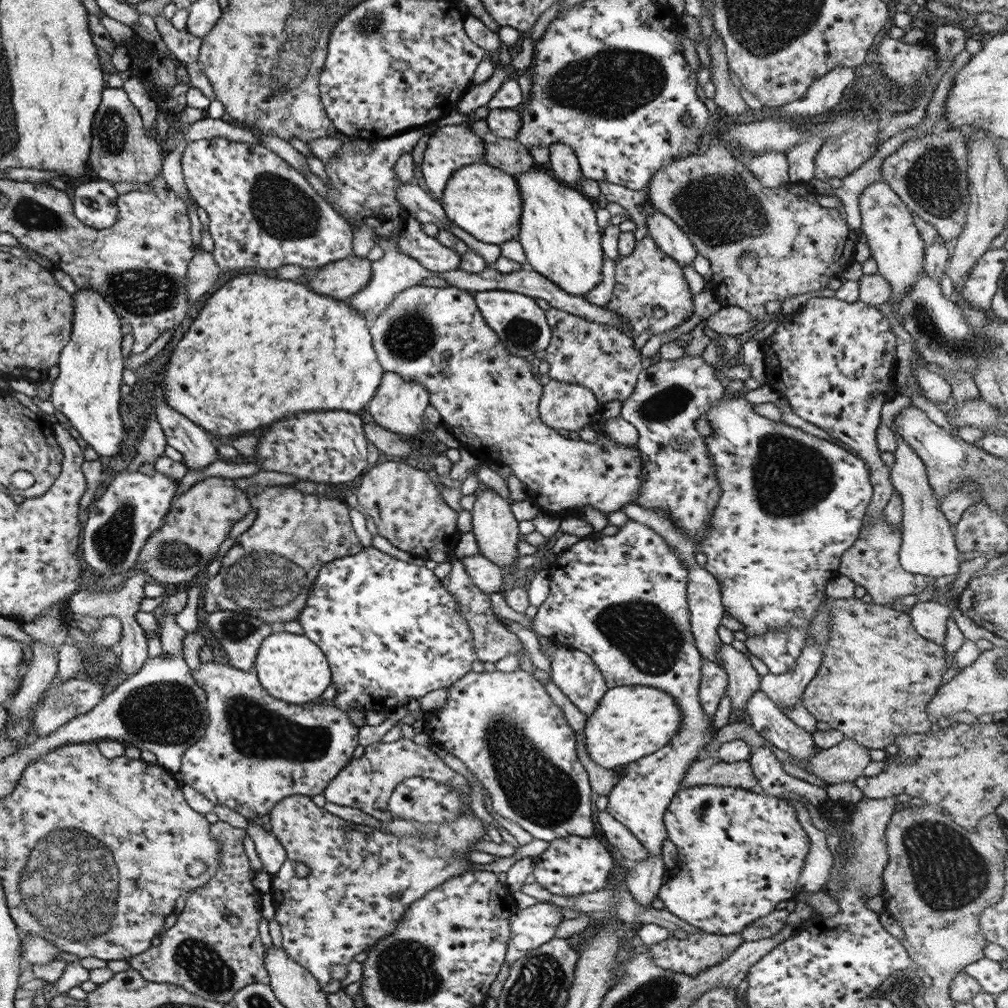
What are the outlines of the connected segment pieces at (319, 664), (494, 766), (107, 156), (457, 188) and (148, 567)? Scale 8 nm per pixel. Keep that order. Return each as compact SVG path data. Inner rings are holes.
M280 628L262 640L252 668L259 684L273 698L289 704L309 703L310 700L319 698L332 683L330 668L321 650L305 635L291 634Z
M521 669L479 673L470 670L446 688L447 697L440 708L423 712L422 732L465 764L488 791L491 808L501 819L517 824L532 838L549 843L564 836L589 838L597 832L591 822L593 797L588 776L576 755L574 732L543 685Z
M104 87L93 116L90 134L91 148L87 155L87 163L96 180L107 181L112 185L117 182L145 185L161 173L161 163L165 154L155 140L145 136L139 113L129 102L122 87Z
M475 162L457 168L447 180L439 203L449 221L479 242L499 246L509 240L516 241L521 214L517 182L493 166Z
M207 477L193 483L173 499L162 525L149 536L137 553L130 573L143 571L147 580L161 586L191 580L201 568L209 564L213 558L211 554L216 554L231 526L250 509L248 496L234 485L231 478Z

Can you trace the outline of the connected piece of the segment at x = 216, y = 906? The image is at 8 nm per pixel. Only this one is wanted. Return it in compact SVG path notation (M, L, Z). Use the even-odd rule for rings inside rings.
M221 822L209 824L210 835L222 846L221 864L214 875L203 886L194 888L186 895L183 910L176 916L172 927L163 929L159 945L151 945L144 953L126 959L131 969L136 970L143 980L152 983L174 984L187 992L217 1003L228 1003L232 996L244 986L265 982L265 949L259 941L257 926L260 921L260 895L251 885L254 873L249 867L243 851L243 829L233 828Z

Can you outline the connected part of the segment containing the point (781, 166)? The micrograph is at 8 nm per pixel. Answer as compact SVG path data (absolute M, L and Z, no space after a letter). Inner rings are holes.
M764 153L749 156L746 165L765 188L779 188L788 183L787 159L783 153Z

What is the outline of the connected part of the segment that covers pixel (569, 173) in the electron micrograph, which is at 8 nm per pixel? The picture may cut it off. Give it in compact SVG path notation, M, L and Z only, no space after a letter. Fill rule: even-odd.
M553 144L548 153L549 169L553 174L553 180L568 187L579 178L582 179L576 156L573 151L569 150L569 146Z

